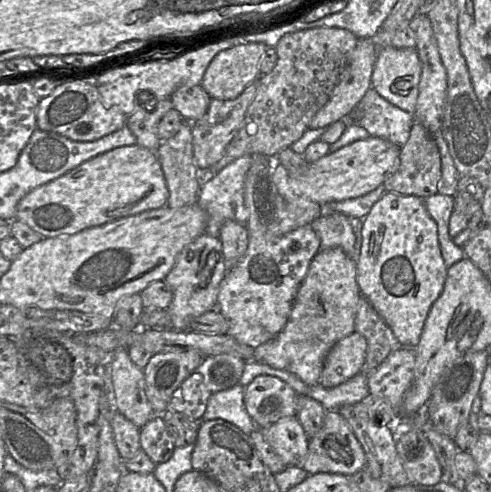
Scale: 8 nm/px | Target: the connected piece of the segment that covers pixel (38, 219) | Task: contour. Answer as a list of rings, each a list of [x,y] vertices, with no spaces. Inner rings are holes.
[[[138,144],[122,146],[100,154],[64,175],[25,195],[17,205],[16,218],[43,237],[71,235],[119,218],[158,209],[166,205],[169,190],[157,154]]]

